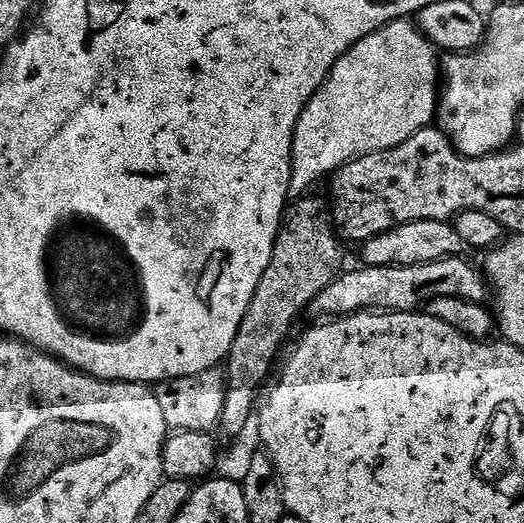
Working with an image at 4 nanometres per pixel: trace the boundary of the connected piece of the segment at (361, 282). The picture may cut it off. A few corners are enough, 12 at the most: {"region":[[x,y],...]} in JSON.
{"region":[[467,261],[349,268],[311,303],[320,319],[415,313],[434,299],[481,303]]}

